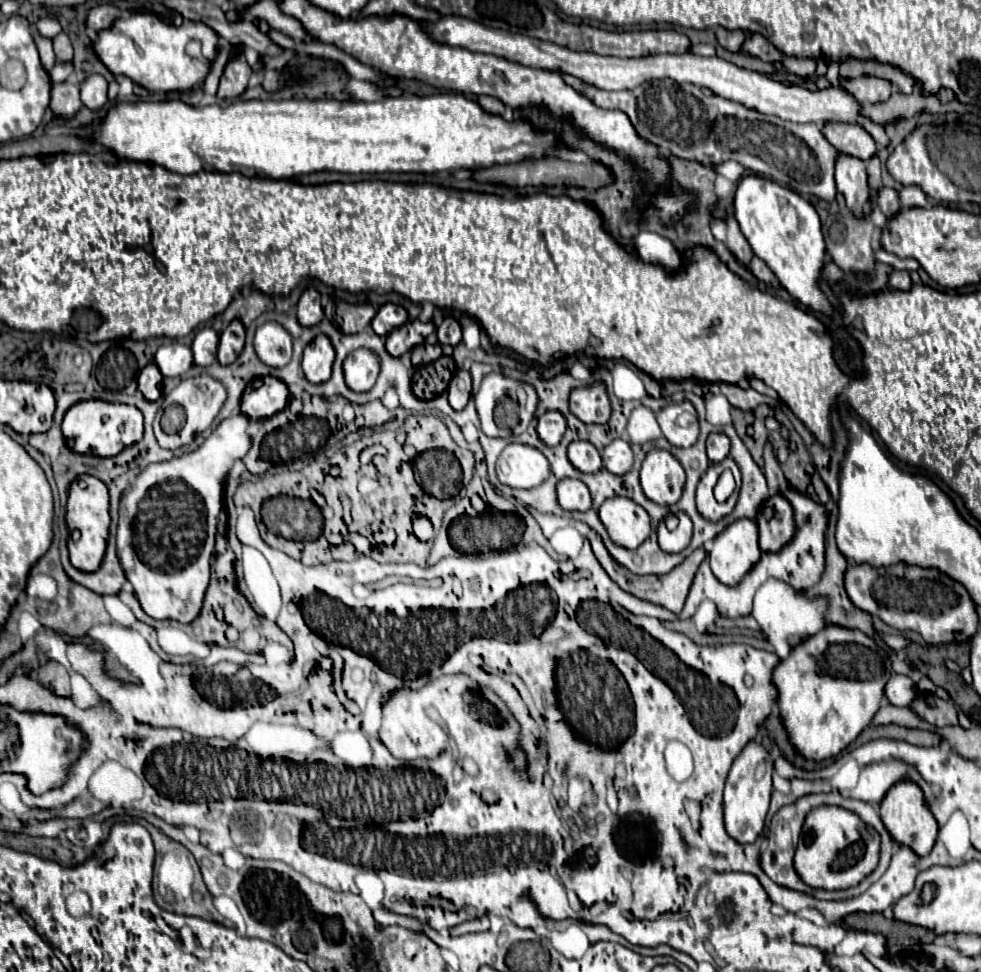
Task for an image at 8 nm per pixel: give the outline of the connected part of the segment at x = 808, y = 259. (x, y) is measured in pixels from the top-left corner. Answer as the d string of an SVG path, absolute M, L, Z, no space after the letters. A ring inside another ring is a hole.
M745 175L735 191L735 219L741 233L749 241L753 253L761 257L777 275L779 283L803 305L831 315L831 305L817 287L817 277L823 267L825 241L821 221L815 207L799 193L759 175Z

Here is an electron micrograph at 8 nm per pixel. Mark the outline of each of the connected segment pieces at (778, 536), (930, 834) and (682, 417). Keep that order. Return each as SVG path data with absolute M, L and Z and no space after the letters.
M773 493L771 501L767 501L767 505L763 505L763 509L759 509L759 517L757 517L757 525L759 525L759 547L763 551L781 551L785 545L789 545L795 537L795 513L791 503Z
M901 779L897 781L883 797L883 805L881 805L881 817L883 823L887 825L887 831L891 833L891 837L895 837L897 843L911 847L915 853L919 853L921 857L925 857L937 839L937 819L933 817L933 811L929 807L929 803L925 801L923 789L913 781L913 779Z
M689 401L683 403L669 403L669 407L657 413L659 427L663 437L679 449L689 449L695 445L699 435L699 421L697 411Z

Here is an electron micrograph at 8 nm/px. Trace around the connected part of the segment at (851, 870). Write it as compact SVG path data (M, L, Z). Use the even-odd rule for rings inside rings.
M821 805L805 817L795 853L795 869L799 877L811 887L827 891L849 889L859 885L877 867L879 849L879 833L867 823L863 823L857 813L837 805Z

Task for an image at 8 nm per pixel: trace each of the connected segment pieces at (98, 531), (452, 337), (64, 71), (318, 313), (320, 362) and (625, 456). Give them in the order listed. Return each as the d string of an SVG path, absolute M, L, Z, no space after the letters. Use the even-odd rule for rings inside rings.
M79 475L71 483L69 491L69 501L67 501L67 527L69 529L79 529L81 537L77 541L69 539L69 555L71 555L71 565L79 571L95 571L99 569L103 555L105 555L105 545L107 545L107 535L109 535L109 495L107 487L103 481L91 475Z
M452 316L445 317L441 327L437 327L436 334L441 345L455 347L462 340L462 329Z
M57 61L55 67L49 71L49 77L53 83L61 83L67 81L73 73L73 63L71 61Z
M307 289L297 305L297 319L303 327L315 327L323 319L323 309L321 309L321 297L315 289Z
M317 335L303 353L303 373L309 383L325 383L331 377L331 365L335 359L333 345L327 337Z
M615 439L603 449L603 467L613 475L625 475L633 467L633 453L625 439Z

